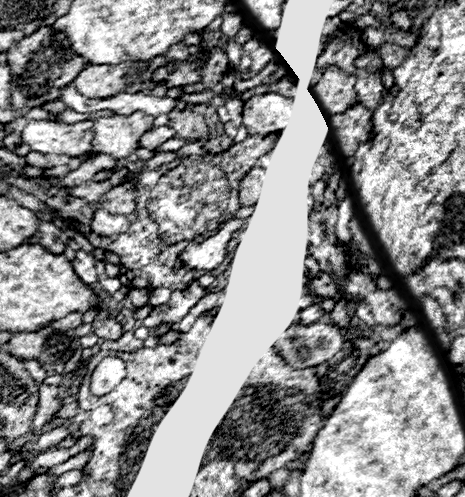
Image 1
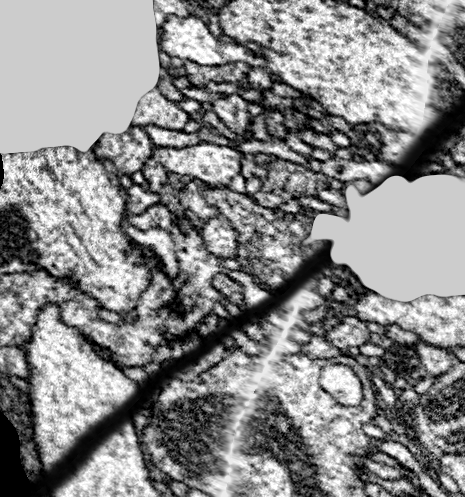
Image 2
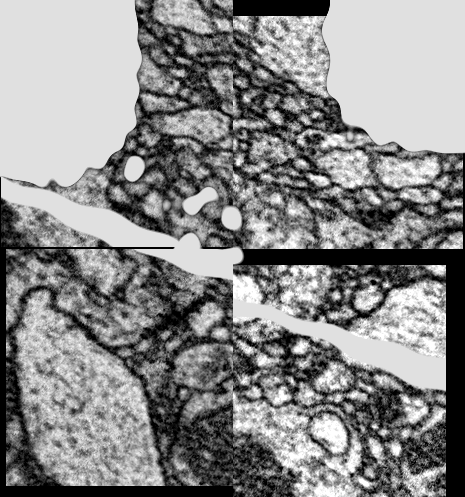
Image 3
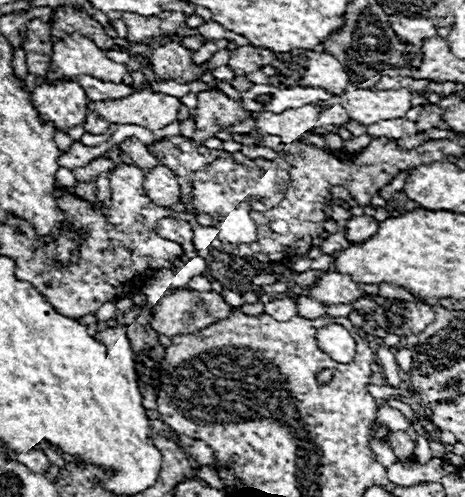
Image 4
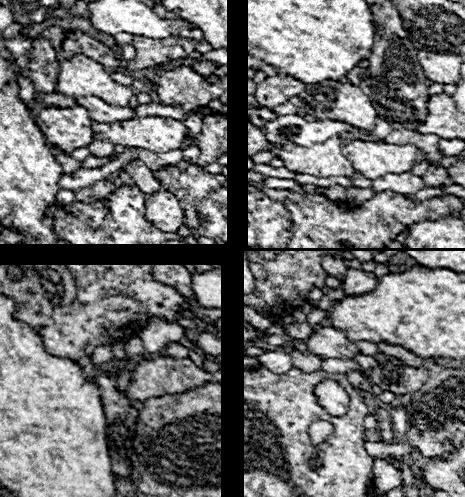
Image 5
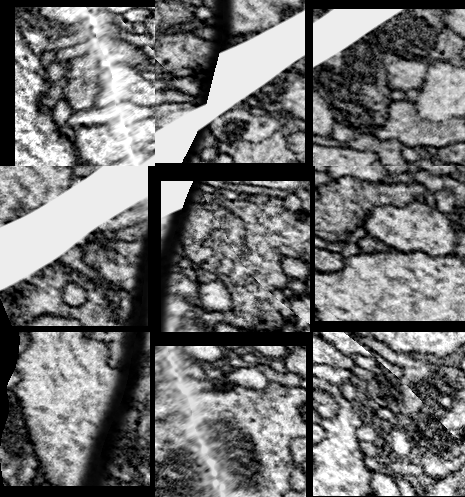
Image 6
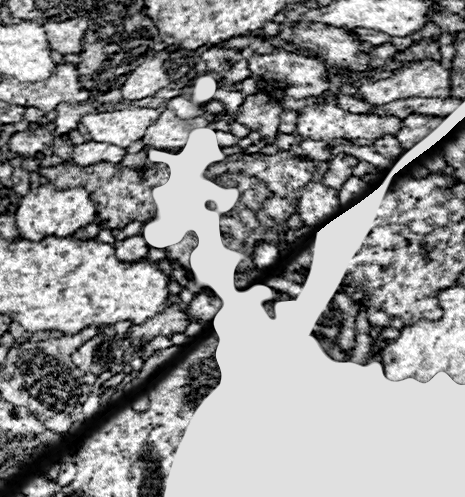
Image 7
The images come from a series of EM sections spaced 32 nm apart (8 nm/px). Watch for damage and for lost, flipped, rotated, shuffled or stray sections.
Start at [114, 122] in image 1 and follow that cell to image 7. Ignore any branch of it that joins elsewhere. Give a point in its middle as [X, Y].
[167, 133]

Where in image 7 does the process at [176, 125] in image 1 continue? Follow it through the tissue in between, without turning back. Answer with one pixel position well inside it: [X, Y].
[259, 113]

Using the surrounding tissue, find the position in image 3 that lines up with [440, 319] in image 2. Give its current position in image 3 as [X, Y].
[430, 336]

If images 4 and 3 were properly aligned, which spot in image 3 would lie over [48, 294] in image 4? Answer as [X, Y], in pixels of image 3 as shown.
[89, 325]

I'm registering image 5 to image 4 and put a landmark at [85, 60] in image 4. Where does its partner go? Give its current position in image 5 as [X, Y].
[93, 82]

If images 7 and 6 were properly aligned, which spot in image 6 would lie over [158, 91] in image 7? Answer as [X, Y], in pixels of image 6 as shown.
[290, 112]

